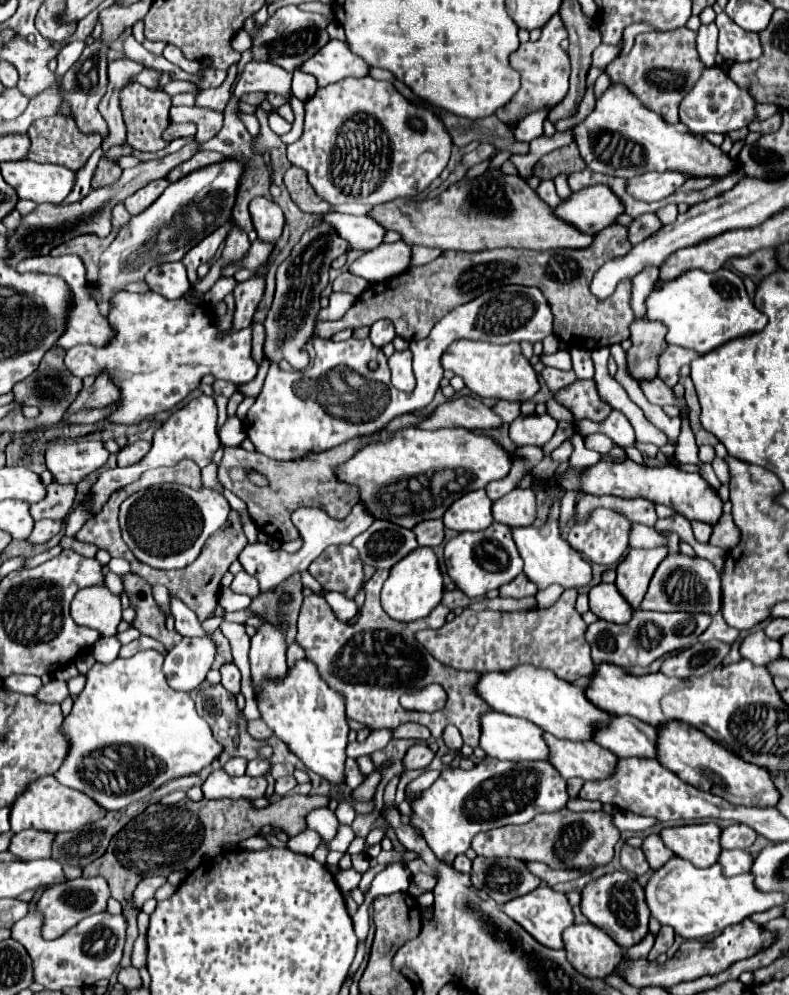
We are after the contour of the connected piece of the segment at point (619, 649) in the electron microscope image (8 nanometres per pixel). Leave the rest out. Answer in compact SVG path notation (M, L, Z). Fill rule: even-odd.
M636 611L630 619L630 623L626 625L616 625L616 623L608 623L608 621L596 621L592 625L588 625L586 631L586 641L592 647L592 659L594 663L616 663L620 667L632 667L632 665L640 665L640 667L648 667L652 661L674 653L674 651L682 651L692 647L698 637L706 631L706 627L710 625L712 617L698 613L656 613L656 611Z

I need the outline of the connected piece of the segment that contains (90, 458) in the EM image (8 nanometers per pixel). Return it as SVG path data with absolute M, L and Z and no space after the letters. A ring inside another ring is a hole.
M102 441L52 443L46 451L46 467L52 471L56 483L80 483L86 475L106 465L110 453Z

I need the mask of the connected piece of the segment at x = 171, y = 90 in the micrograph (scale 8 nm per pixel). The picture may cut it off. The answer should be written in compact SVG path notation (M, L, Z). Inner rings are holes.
M170 81L168 85L158 85L158 87L152 87L152 89L154 91L164 91L168 95L176 95L176 93L182 93L182 91L198 93L198 89L192 83L186 83L186 81Z

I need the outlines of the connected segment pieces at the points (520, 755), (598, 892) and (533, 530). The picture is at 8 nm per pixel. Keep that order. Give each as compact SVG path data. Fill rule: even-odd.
M488 711L480 715L480 747L486 751L486 755L494 759L508 759L508 761L534 761L534 759L548 759L548 745L542 739L540 727L534 723L528 723L528 719Z
M614 871L614 873L608 873L604 877L590 881L582 889L580 909L592 925L606 931L622 949L628 949L628 947L640 943L644 939L644 935L648 933L650 911L648 911L648 905L644 899L644 887L624 871Z
M558 507L552 511L550 521L546 521L542 527L516 527L512 529L514 543L520 551L520 557L524 559L524 575L538 585L538 589L546 589L552 583L560 583L562 587L582 587L590 583L592 569L590 563L582 559L580 553L572 551L570 545L564 541L558 529Z

